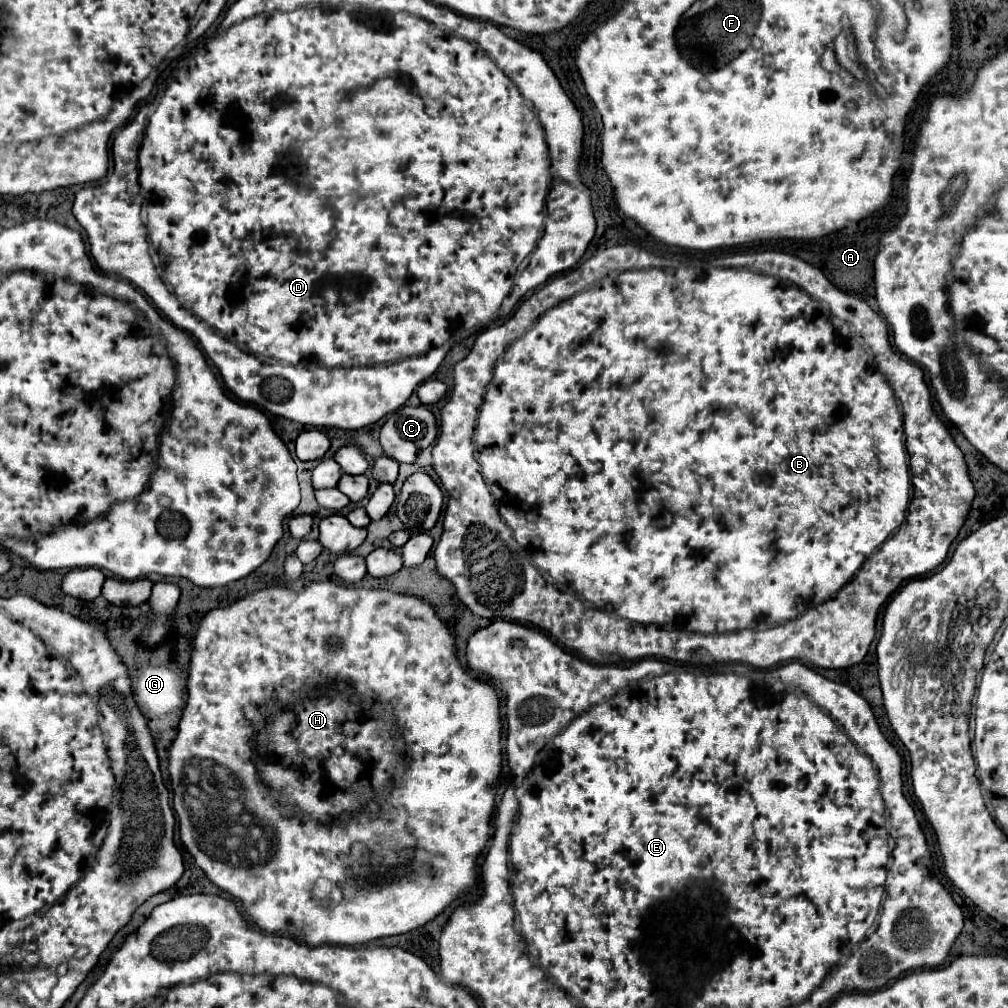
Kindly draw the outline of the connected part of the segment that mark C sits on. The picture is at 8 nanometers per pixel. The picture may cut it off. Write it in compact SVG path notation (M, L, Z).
M401 407L395 413L389 415L385 425L381 427L381 447L385 449L385 455L395 459L397 463L413 463L417 453L425 447L429 447L437 437L437 419L435 415L425 407Z

